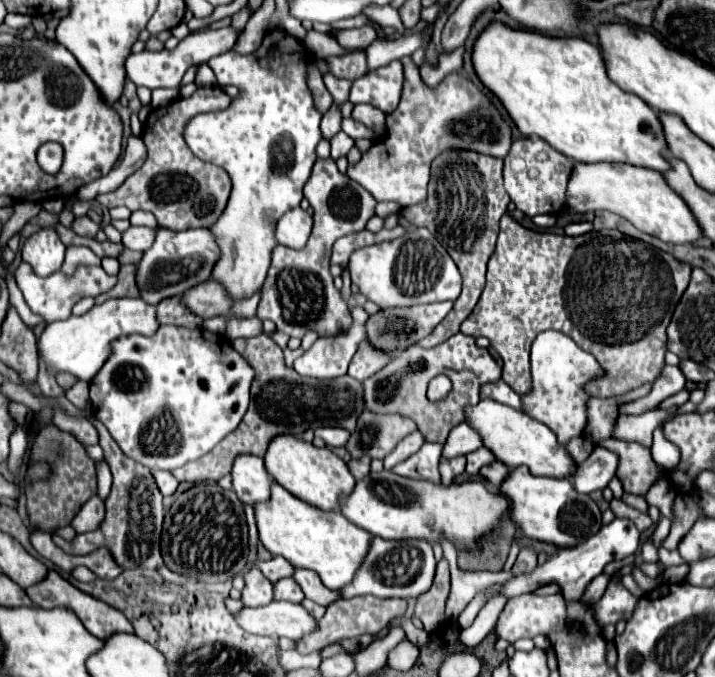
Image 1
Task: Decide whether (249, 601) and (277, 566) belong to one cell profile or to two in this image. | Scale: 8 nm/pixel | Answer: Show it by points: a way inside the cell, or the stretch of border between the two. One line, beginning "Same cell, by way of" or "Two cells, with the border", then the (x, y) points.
Two cells, with the border (256, 563), (258, 569), (264, 574), (264, 577), (266, 577), (268, 581), (271, 581), (274, 584)

